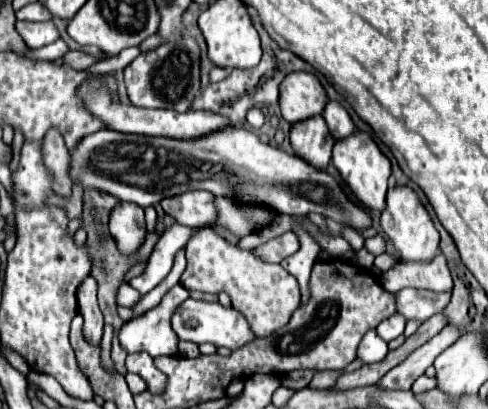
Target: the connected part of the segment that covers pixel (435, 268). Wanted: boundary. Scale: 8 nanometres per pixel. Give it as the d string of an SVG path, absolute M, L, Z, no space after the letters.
M438 254L428 264L396 264L396 268L380 276L380 284L388 292L400 292L400 288L424 288L432 292L452 290L452 276L446 264L446 258Z

